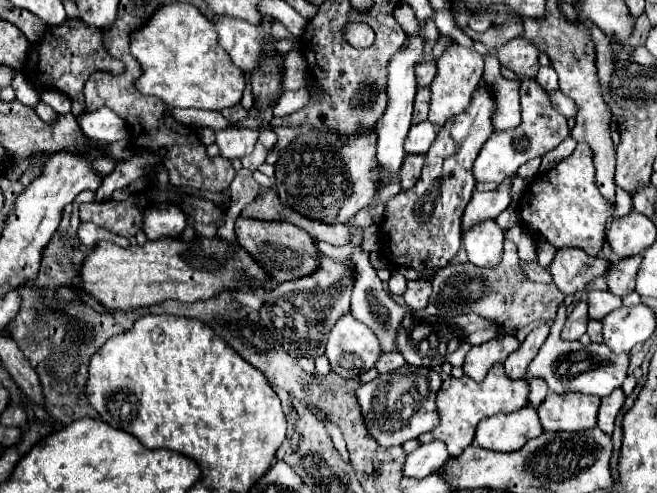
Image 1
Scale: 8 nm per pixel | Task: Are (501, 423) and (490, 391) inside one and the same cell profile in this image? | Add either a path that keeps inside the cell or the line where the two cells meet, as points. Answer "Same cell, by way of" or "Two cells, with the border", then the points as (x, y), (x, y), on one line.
Two cells, with the border (473, 445), (476, 426), (484, 418), (495, 416), (499, 413), (517, 412), (522, 410), (524, 406), (529, 405)

